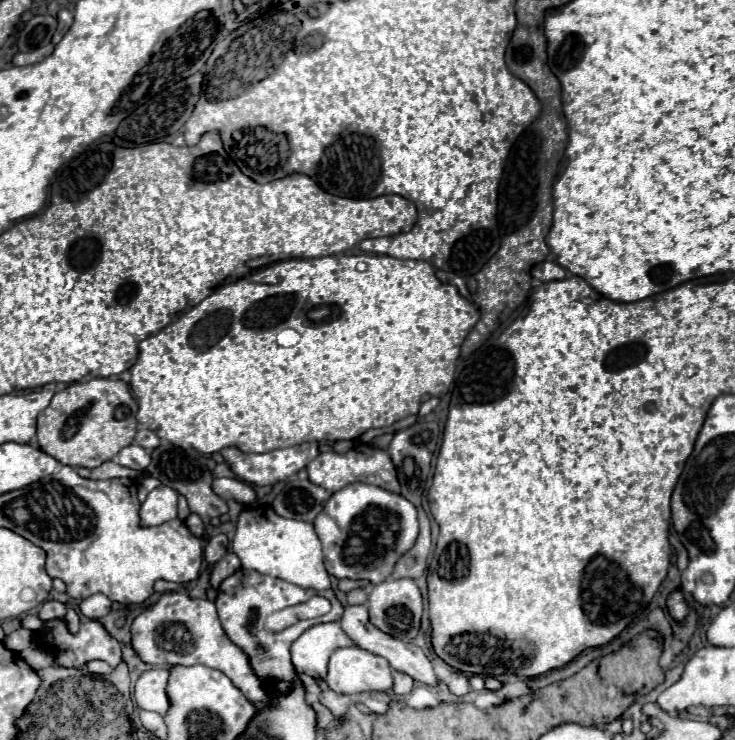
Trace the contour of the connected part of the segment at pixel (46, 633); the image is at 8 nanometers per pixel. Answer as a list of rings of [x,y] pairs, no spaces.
[[[50,620],[46,624],[48,624],[46,630],[38,632],[38,640],[56,656],[56,662],[60,666],[66,666],[66,668],[82,668],[82,666],[86,666],[88,660],[94,660],[94,658],[108,662],[112,668],[116,668],[122,662],[120,644],[104,630],[104,626],[100,622],[96,622],[96,620],[82,622],[78,634],[70,634],[66,630],[66,622],[64,620]]]

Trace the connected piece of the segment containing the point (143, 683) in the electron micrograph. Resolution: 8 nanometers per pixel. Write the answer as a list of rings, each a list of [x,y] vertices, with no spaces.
[[[154,668],[138,678],[134,686],[134,698],[142,710],[152,710],[162,716],[168,712],[170,708],[170,698],[166,694],[168,674],[170,670],[166,668]]]

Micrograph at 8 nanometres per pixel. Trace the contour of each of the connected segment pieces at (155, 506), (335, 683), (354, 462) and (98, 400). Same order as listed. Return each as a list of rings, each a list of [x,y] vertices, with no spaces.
[[[158,486],[140,508],[140,526],[160,526],[178,516],[178,494],[168,486]]]
[[[350,646],[332,652],[328,676],[324,680],[328,688],[338,694],[360,694],[370,690],[386,692],[392,688],[392,668],[382,656]]]
[[[366,448],[366,452],[360,450],[348,450],[346,454],[336,454],[336,452],[322,452],[318,454],[310,464],[308,464],[308,478],[312,484],[326,488],[328,492],[336,492],[348,484],[354,482],[362,482],[362,484],[374,484],[380,486],[388,492],[398,494],[400,492],[400,484],[396,478],[396,470],[392,466],[392,458],[378,448]]]
[[[94,378],[90,382],[74,382],[68,388],[54,394],[50,406],[40,412],[38,416],[38,446],[46,454],[54,456],[58,462],[66,466],[82,466],[82,468],[96,468],[104,462],[112,460],[122,448],[134,442],[138,422],[136,422],[138,404],[130,394],[130,388],[120,378]]]

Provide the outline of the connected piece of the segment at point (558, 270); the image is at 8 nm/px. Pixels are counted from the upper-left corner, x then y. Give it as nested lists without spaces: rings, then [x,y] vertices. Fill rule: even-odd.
[[[546,260],[546,262],[540,262],[540,264],[536,264],[536,266],[532,268],[532,276],[538,278],[540,282],[564,280],[564,278],[566,278],[566,270],[564,270],[560,264]]]

